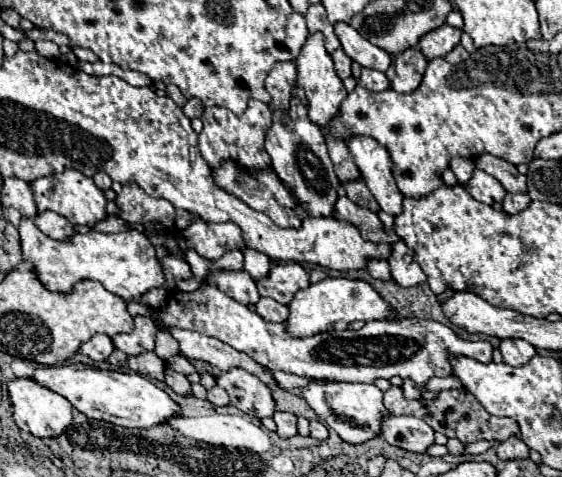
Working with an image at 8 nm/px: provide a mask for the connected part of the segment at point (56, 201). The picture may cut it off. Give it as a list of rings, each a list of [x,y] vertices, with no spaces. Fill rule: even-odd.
[[[67,169],[65,173],[53,173],[47,177],[39,177],[29,183],[35,193],[35,205],[39,211],[55,211],[63,215],[71,225],[95,225],[97,221],[105,219],[105,205],[107,199],[103,191],[93,183],[91,177],[85,177],[77,169]]]

